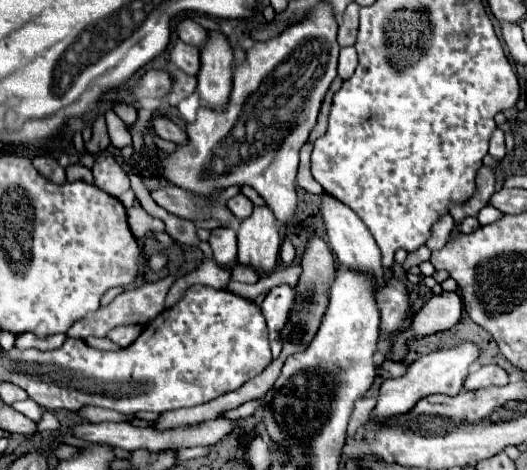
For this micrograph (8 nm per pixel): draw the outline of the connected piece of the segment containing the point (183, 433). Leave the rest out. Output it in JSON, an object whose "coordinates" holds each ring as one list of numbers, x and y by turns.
{"coordinates":[[212,419,212,421,202,421,198,425,186,425,186,427,176,427,176,429,166,429,166,431,158,431,152,427,136,427,132,423,82,423,72,427,72,435,78,439,84,439,88,443,106,443,106,445,114,445,126,451,150,451,150,453,162,453,162,451,176,451,176,449,184,449,184,447,200,447,200,445,214,445,218,443,222,437,226,437,234,427,234,421,228,419]]}

